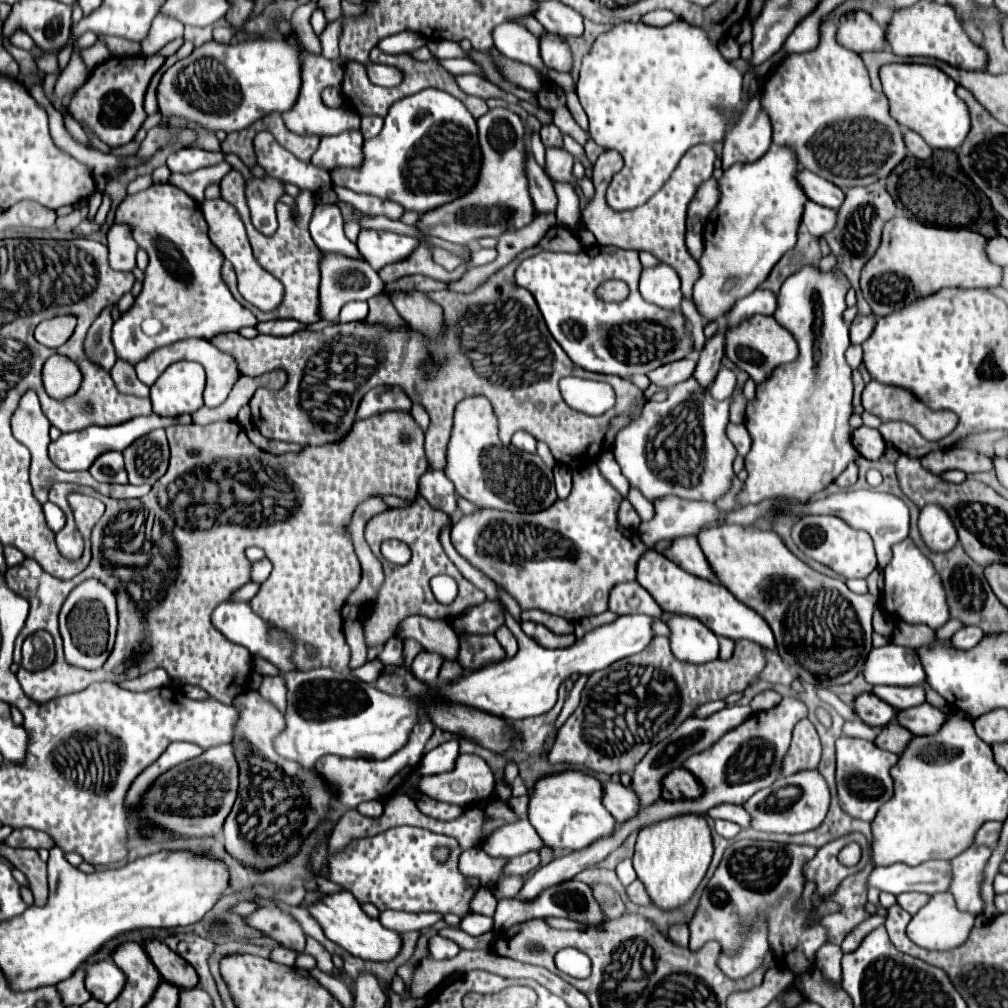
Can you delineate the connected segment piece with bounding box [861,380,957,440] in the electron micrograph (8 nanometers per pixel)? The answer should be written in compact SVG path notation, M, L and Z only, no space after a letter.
M871 380L865 390L863 390L863 408L871 414L875 414L877 418L881 418L883 422L889 420L905 420L909 424L913 424L923 438L927 440L941 440L947 434L953 432L953 428L957 426L957 416L949 410L929 410L929 406L925 406L911 390L907 388L899 388L899 386L887 386L881 384L877 380Z

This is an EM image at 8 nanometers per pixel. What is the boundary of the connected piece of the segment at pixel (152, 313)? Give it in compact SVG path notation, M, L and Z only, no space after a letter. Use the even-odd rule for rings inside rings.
M153 184L149 190L127 196L117 208L115 220L133 226L133 238L149 254L149 264L145 268L143 290L135 298L135 304L123 312L115 324L109 308L105 308L91 324L83 344L89 362L109 372L115 364L115 354L119 360L137 364L145 360L145 356L149 356L153 350L169 346L177 340L211 340L217 334L239 332L241 328L255 326L259 322L251 310L243 308L233 298L227 284L223 282L223 254L207 236L207 224L199 204L193 202L193 198L183 190L173 184ZM147 318L161 322L161 330L155 336L145 334L141 328Z

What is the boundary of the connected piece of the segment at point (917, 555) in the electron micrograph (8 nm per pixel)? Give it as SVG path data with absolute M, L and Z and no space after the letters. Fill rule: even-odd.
M905 538L903 542L893 546L893 558L885 566L883 574L885 574L885 586L879 600L879 608L883 612L897 616L901 622L907 622L907 624L927 624L933 630L939 630L949 620L949 604L945 602L945 586L941 584L941 576L937 576L933 562L917 548L917 544L911 538Z

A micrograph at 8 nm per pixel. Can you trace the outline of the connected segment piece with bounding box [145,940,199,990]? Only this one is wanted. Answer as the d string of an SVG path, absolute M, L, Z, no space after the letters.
M151 940L145 944L145 950L147 950L151 962L161 972L163 980L167 980L169 984L173 984L181 990L189 990L199 984L199 976L197 976L195 968L187 960L177 956L173 950L169 950L163 942Z

